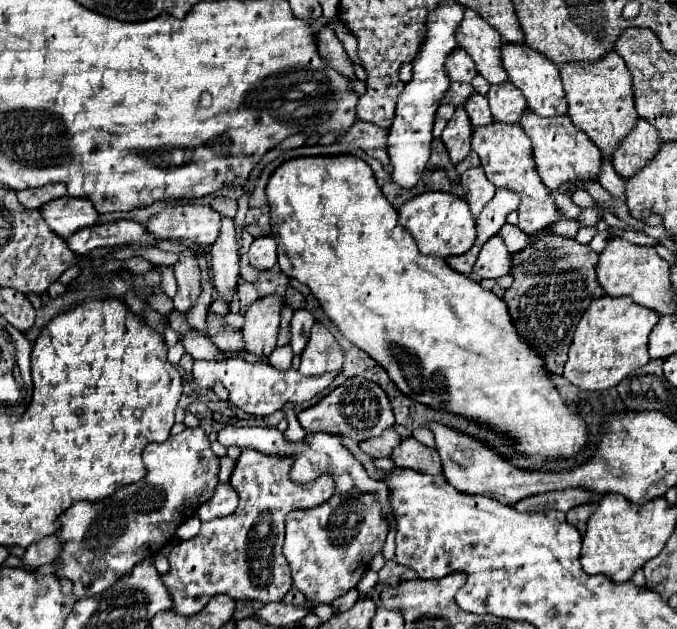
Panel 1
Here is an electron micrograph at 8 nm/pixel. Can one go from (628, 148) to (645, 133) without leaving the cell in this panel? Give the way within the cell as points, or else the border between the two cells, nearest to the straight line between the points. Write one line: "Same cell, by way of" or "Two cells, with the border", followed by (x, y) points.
Same cell, by way of (633, 136)

